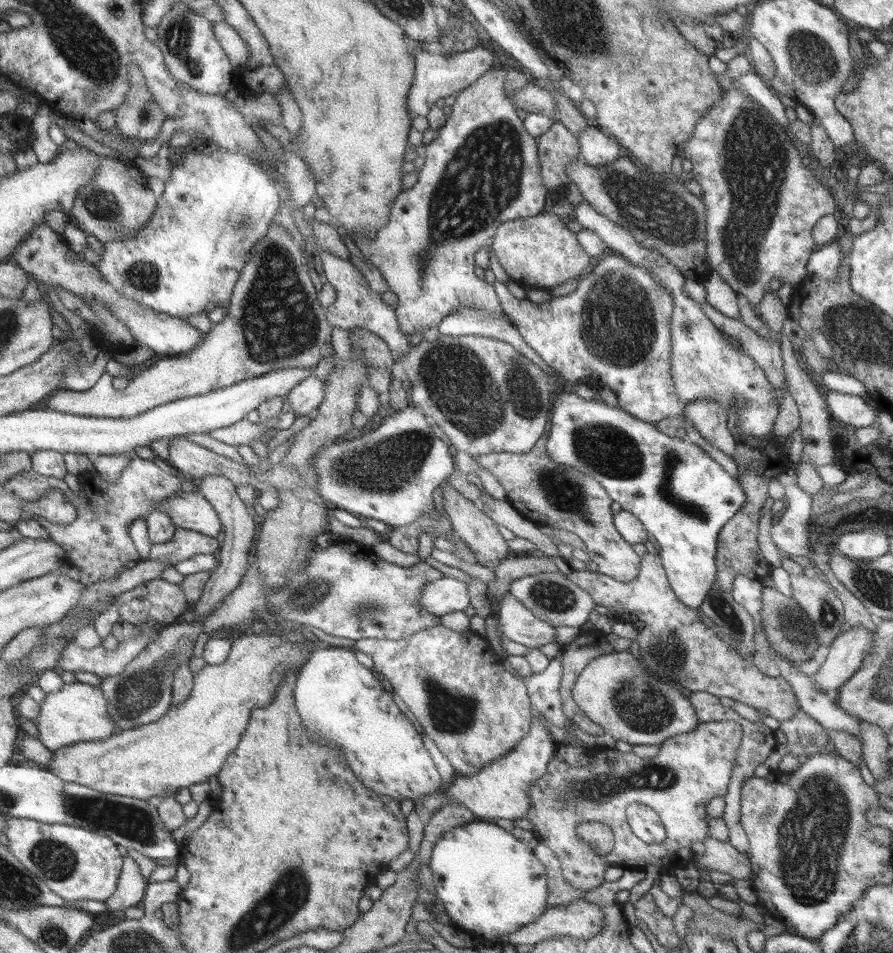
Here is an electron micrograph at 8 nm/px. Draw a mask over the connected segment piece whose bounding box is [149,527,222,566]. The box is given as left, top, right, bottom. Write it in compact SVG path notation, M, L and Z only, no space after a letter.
M176 527L172 540L152 544L149 558L160 560L160 562L168 562L171 566L175 566L182 560L192 558L192 556L216 555L221 546L216 537L206 536L204 533L192 529Z

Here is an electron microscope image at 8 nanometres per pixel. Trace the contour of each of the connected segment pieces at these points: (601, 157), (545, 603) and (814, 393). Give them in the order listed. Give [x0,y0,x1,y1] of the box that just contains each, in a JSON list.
[[578,122,630,167],[510,573,596,629],[777,332,838,466]]

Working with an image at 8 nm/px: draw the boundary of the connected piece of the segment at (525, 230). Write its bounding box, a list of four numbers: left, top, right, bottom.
[490,212,592,294]

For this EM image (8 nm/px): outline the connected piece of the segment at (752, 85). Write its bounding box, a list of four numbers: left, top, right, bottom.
[737,71,791,127]

